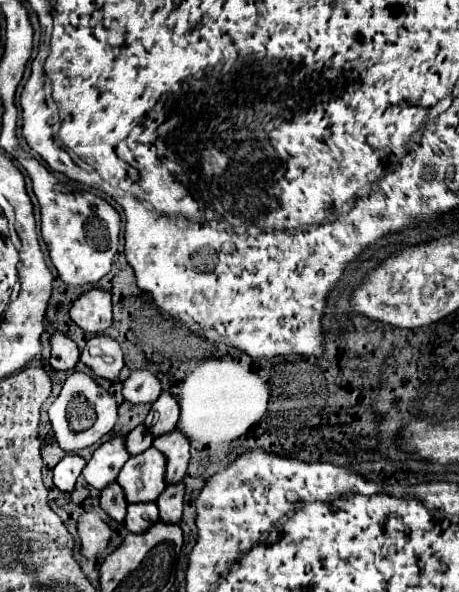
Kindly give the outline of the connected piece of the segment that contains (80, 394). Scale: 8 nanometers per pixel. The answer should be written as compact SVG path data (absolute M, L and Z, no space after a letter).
M74 370L66 378L58 398L48 408L48 418L58 446L66 452L76 452L96 444L104 434L108 434L114 428L118 418L116 410L118 410L118 402L106 388L102 388L90 374Z

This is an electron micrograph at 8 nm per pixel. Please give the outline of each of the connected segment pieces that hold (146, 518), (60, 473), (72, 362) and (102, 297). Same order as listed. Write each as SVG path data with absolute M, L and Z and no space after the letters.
M138 502L128 506L128 514L124 518L124 524L130 532L144 532L154 522L158 522L158 504L156 502Z
M78 454L64 456L54 468L54 484L64 492L72 492L76 478L82 474L84 464L86 464L86 460Z
M52 332L50 336L50 364L54 370L72 370L76 366L76 362L80 360L80 350L74 344L74 340L70 340L66 334L62 332Z
M90 288L70 306L70 318L88 334L100 334L112 324L112 296L106 290Z

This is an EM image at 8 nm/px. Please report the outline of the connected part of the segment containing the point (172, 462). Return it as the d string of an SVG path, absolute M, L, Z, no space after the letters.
M172 430L168 434L154 438L152 446L166 456L166 462L168 462L166 482L180 482L186 474L188 460L190 460L188 438L180 430Z

